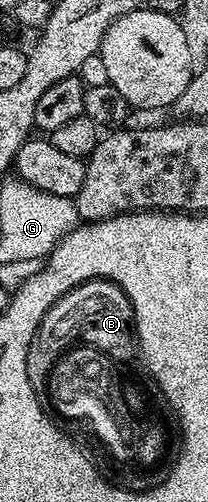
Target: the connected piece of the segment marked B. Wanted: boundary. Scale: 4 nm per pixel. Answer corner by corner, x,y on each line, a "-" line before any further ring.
86,275
78,283
70,283
62,295
54,295
54,303
42,311
38,323
34,323
36,339
30,345
30,365
28,373
36,387
40,401
44,403
44,389
48,387
48,377
44,369
56,357
56,353
72,341
90,341
100,343
100,357
134,357
138,351
146,354
142,344
142,327
138,327
138,307
134,307
134,295
126,291
126,286
118,283
114,275

